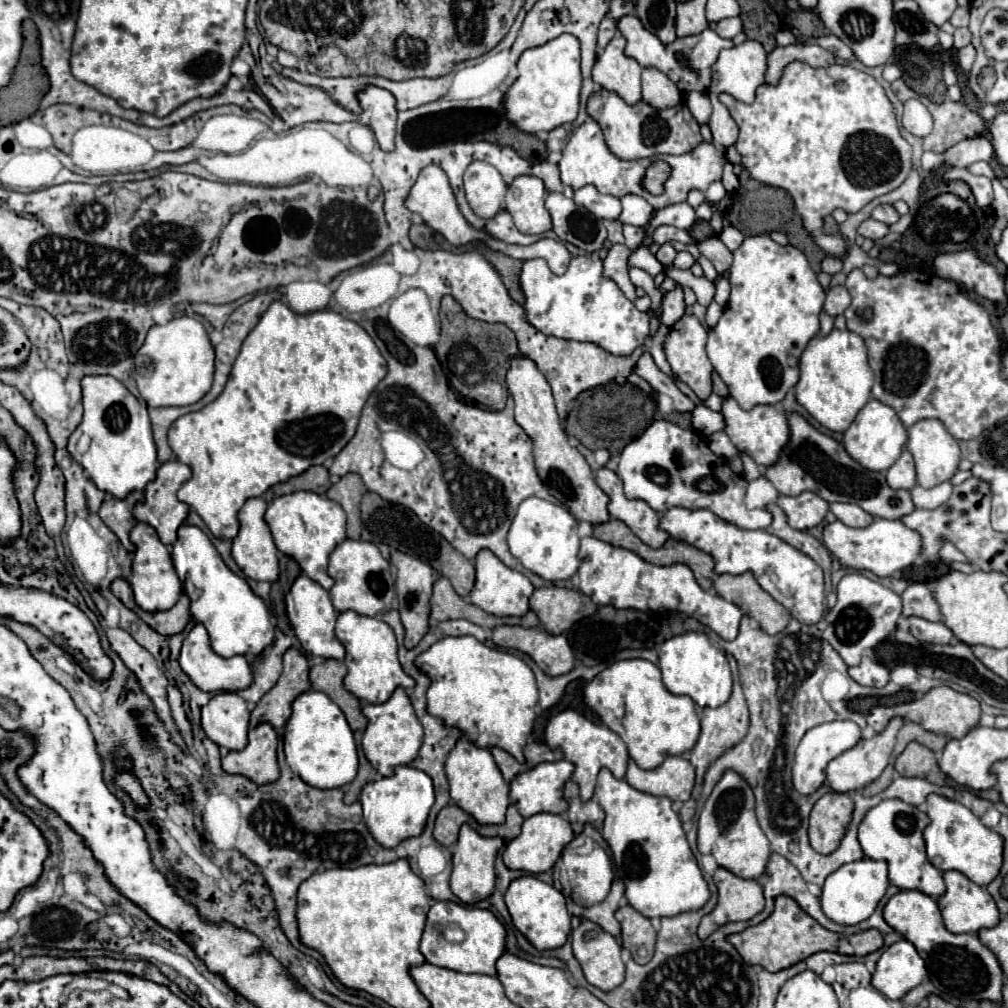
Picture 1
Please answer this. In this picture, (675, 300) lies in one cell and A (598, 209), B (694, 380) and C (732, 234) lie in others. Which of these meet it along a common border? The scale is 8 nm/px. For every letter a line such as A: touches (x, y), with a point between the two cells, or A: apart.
A: apart
B: touches (677, 320)
C: apart

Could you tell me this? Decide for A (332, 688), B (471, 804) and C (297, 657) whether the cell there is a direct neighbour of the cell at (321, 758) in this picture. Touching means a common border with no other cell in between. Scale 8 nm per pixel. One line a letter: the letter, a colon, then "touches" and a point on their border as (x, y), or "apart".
A: touches (337, 705)
B: apart
C: touches (292, 705)

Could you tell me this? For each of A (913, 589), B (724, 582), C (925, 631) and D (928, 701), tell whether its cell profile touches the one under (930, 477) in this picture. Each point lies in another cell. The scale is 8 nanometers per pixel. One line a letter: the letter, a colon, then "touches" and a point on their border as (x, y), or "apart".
A: apart
B: apart
C: apart
D: apart

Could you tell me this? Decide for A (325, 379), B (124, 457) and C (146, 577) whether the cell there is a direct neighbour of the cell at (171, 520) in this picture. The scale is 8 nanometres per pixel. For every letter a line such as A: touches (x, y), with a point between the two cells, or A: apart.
A: touches (183, 482)
B: touches (153, 477)
C: touches (156, 532)

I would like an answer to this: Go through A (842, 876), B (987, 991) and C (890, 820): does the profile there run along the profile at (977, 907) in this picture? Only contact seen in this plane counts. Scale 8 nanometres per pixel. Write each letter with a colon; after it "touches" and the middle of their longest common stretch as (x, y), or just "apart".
A: apart
B: touches (944, 923)
C: touches (944, 884)

